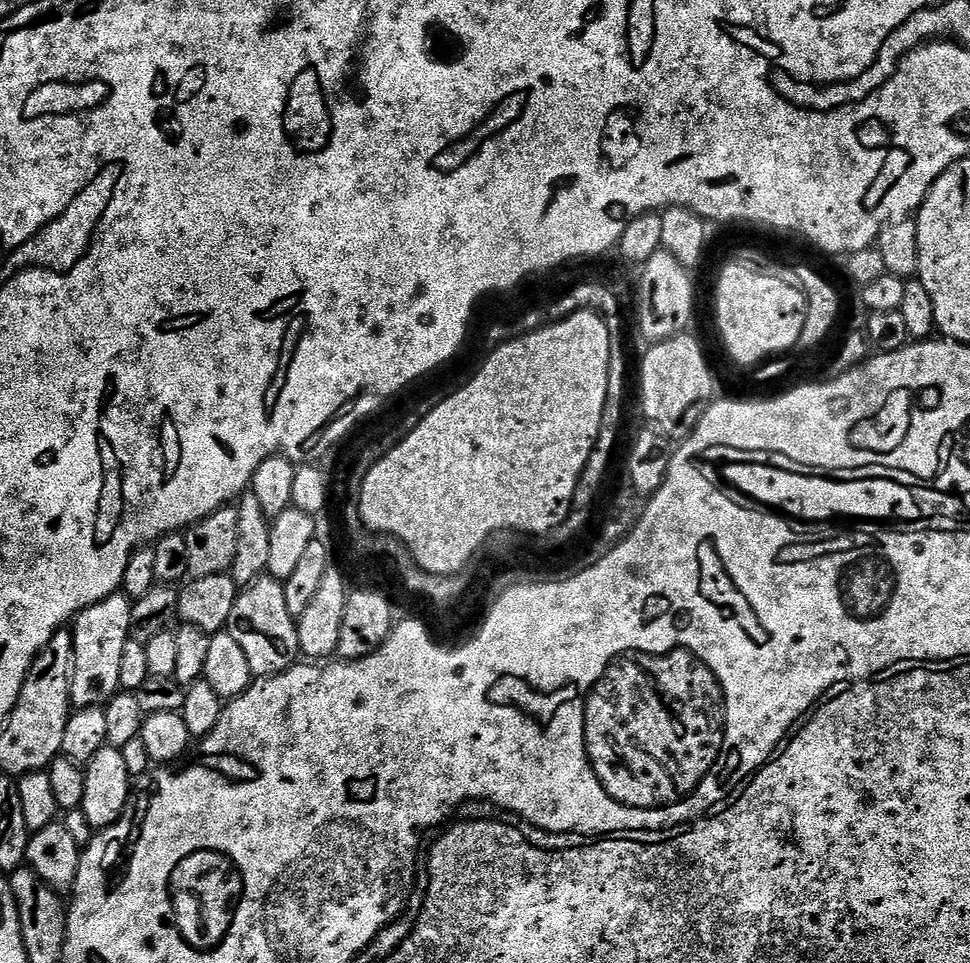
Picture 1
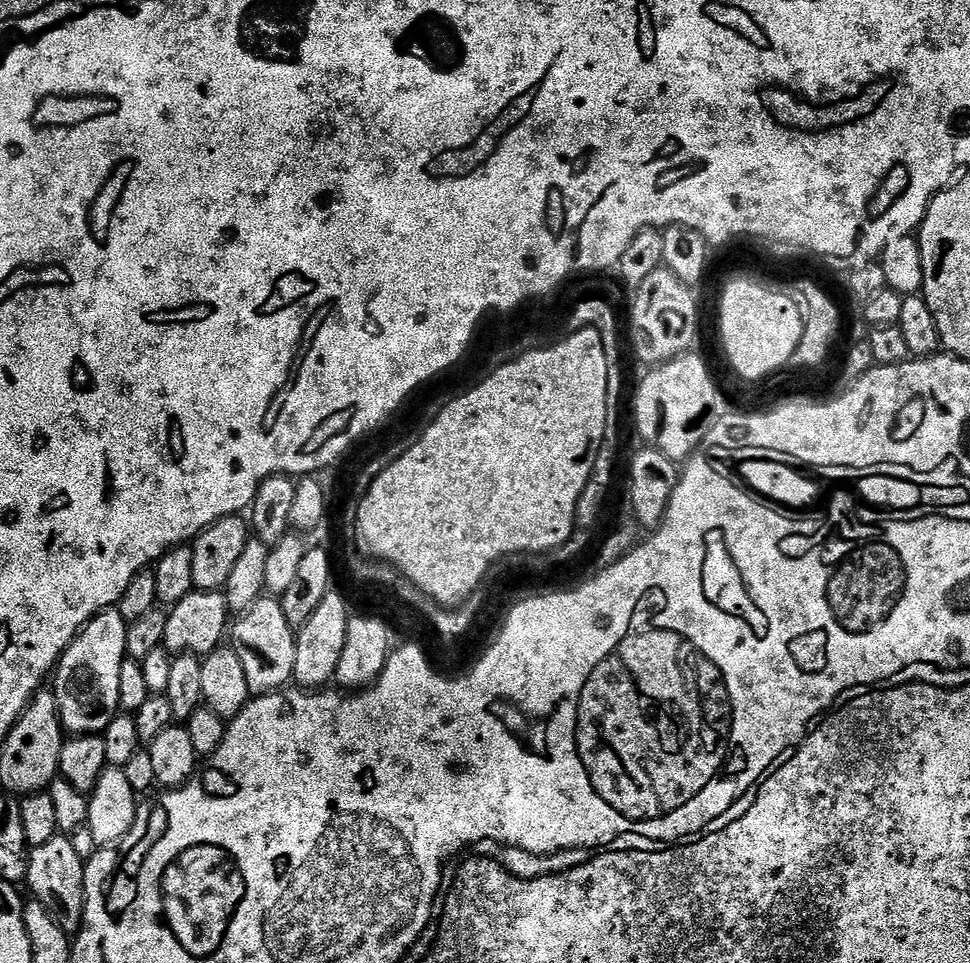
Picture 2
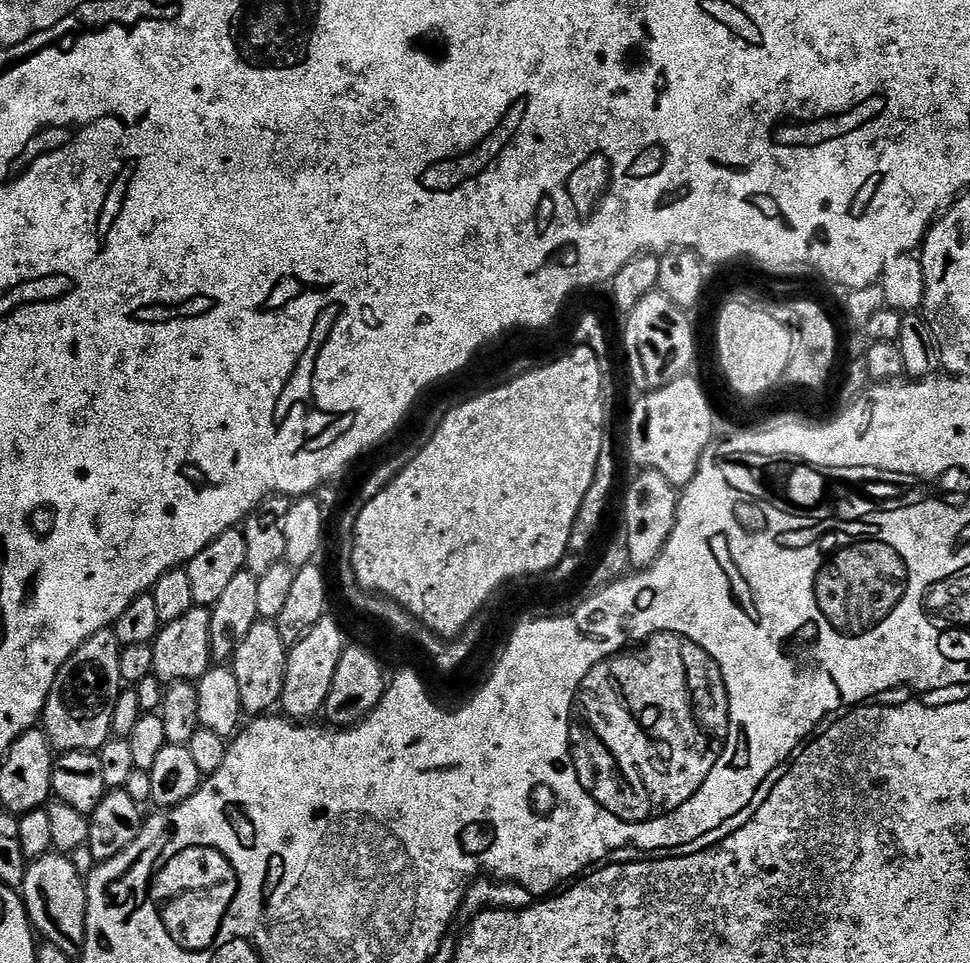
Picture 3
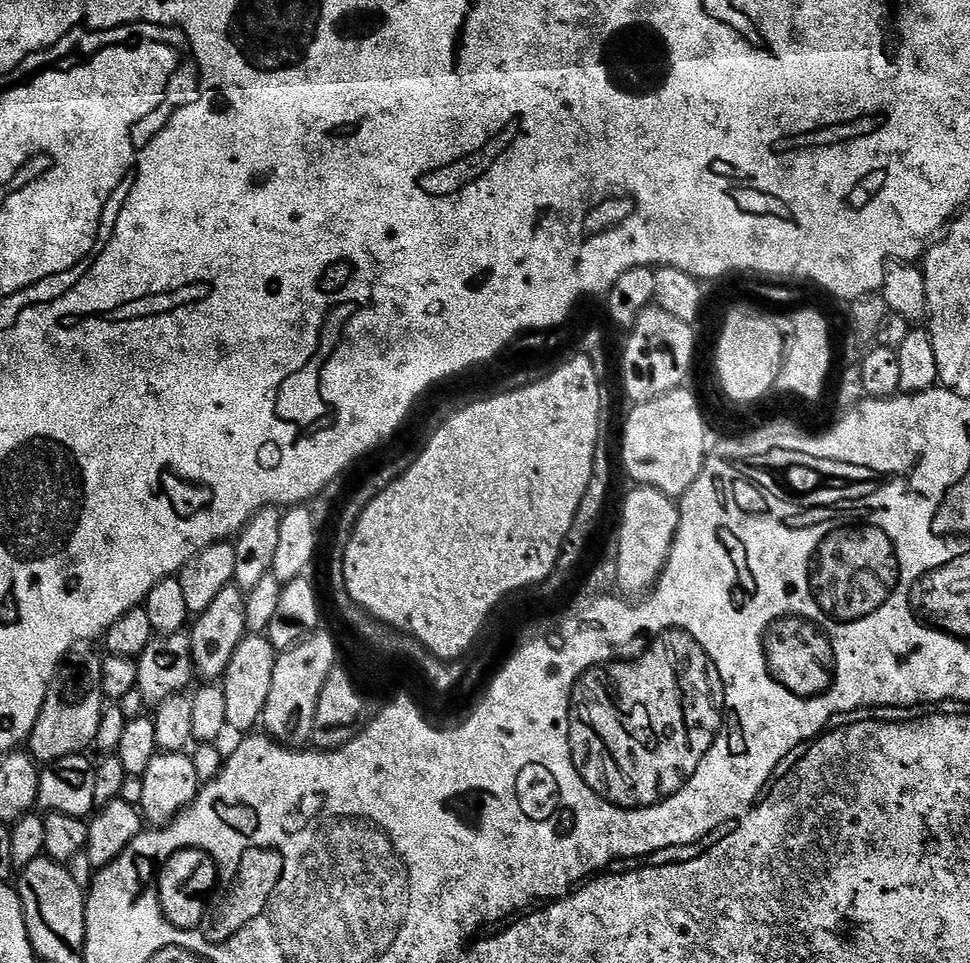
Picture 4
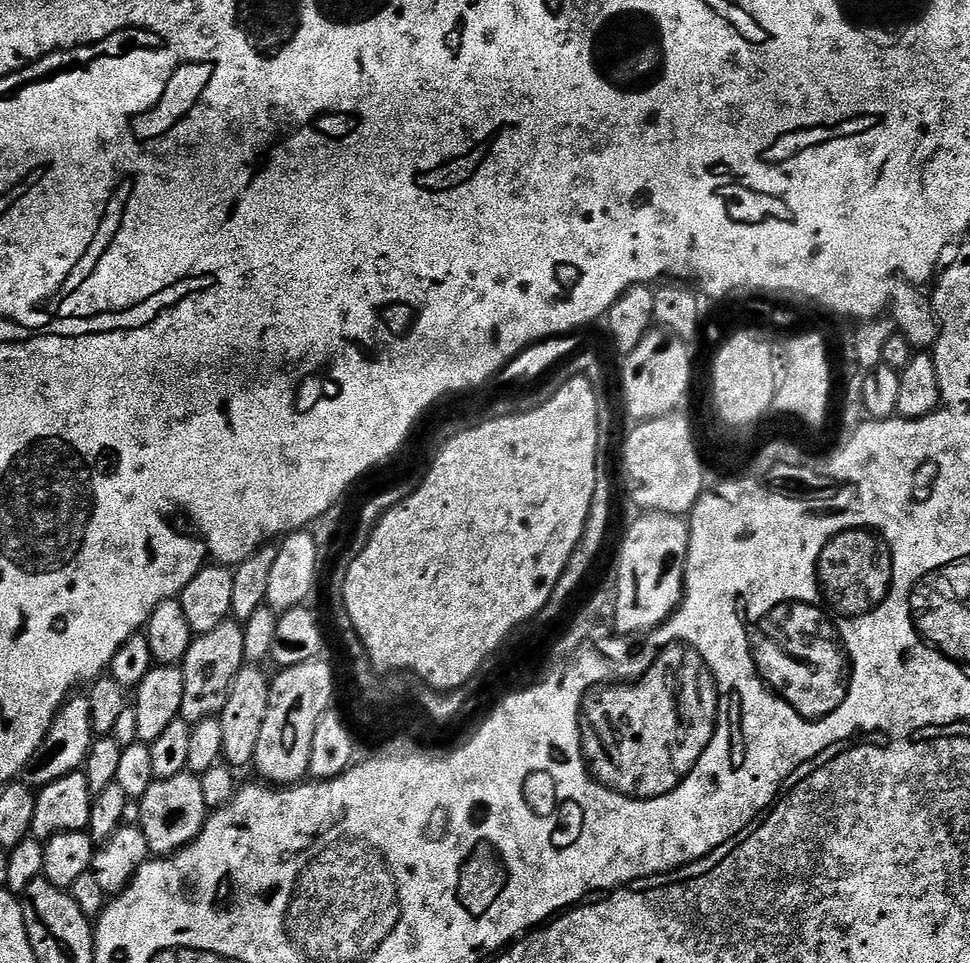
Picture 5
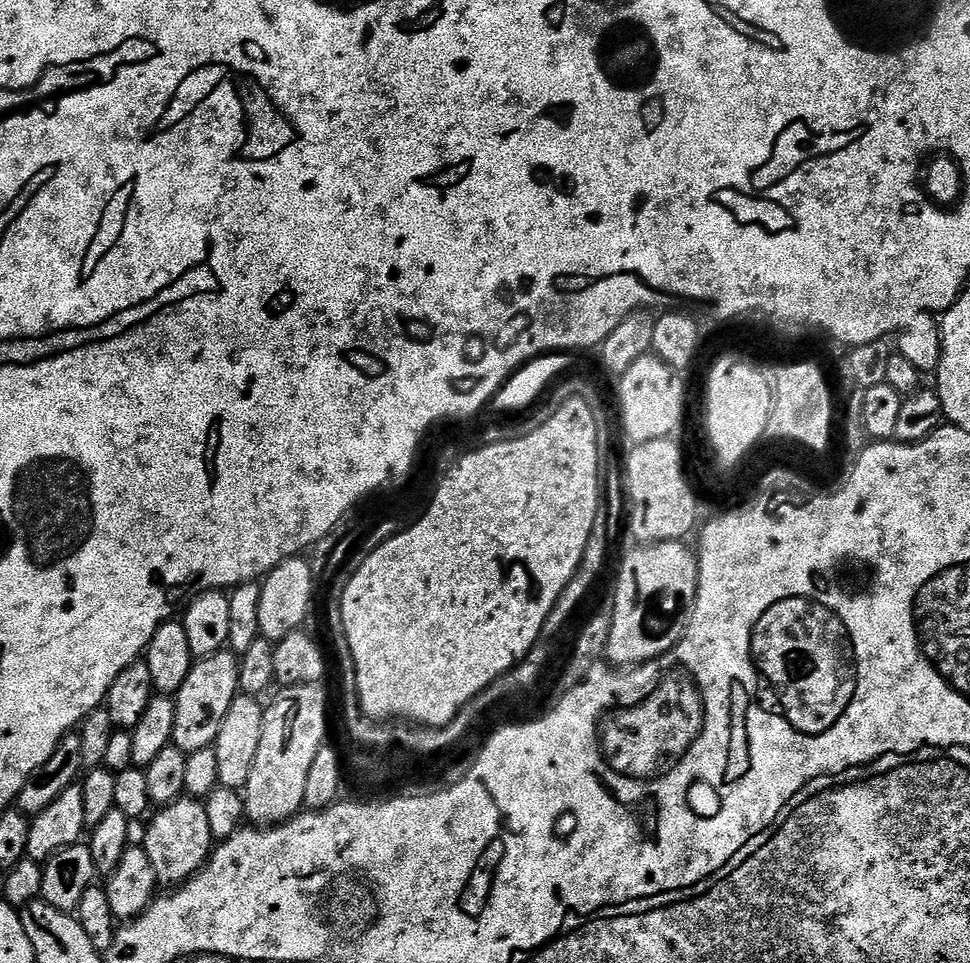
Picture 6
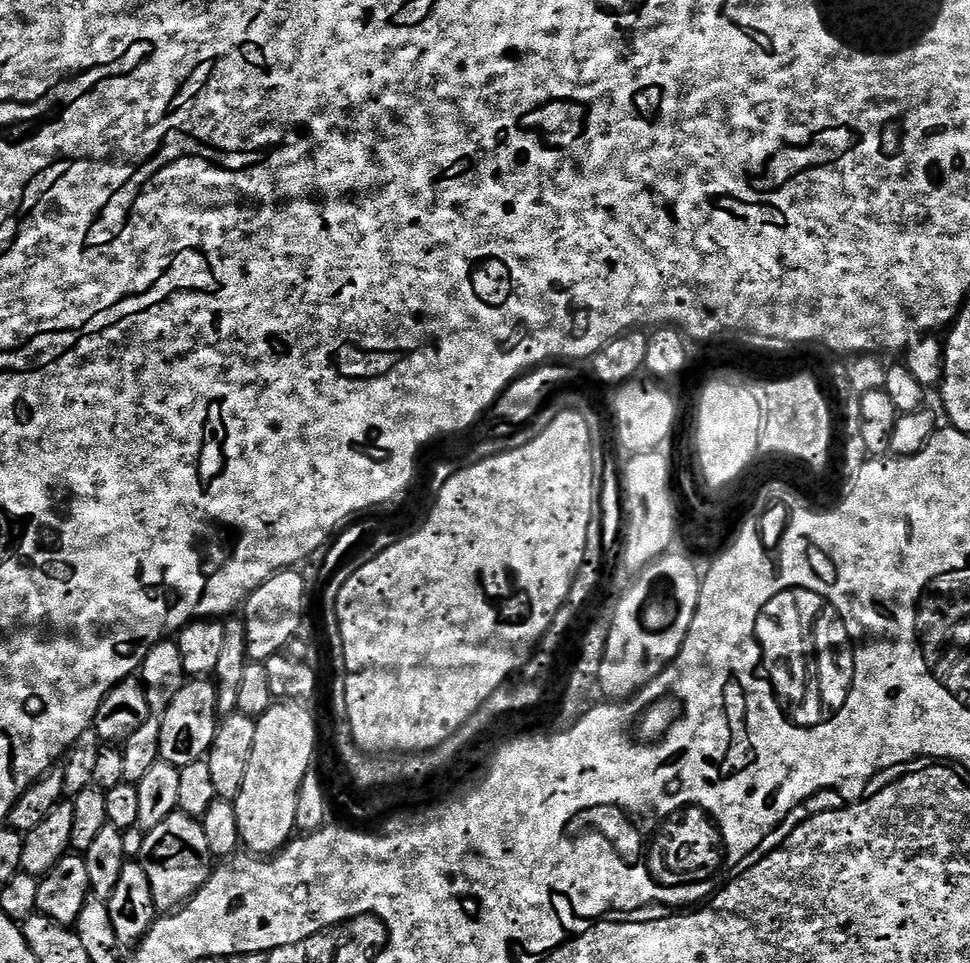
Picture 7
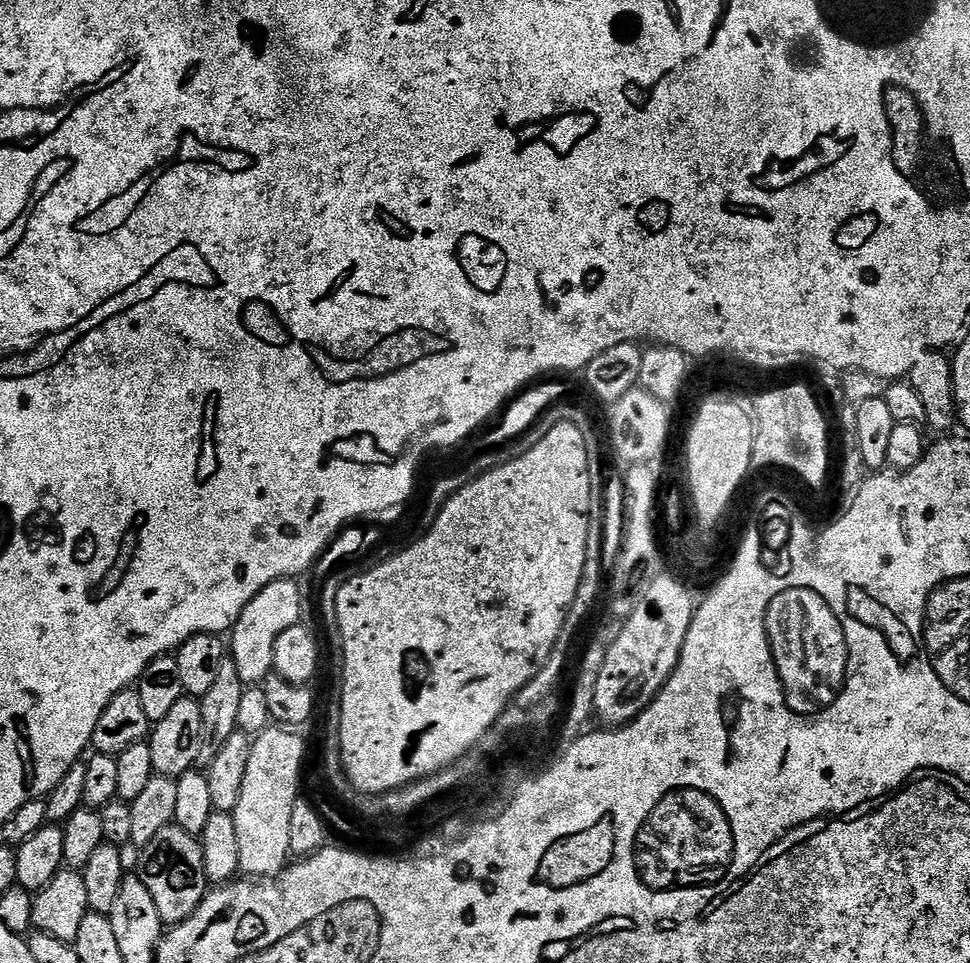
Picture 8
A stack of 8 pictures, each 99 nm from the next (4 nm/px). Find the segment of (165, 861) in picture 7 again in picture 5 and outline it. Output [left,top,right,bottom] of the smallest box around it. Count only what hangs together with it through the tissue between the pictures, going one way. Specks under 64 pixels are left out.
[139,770,210,858]

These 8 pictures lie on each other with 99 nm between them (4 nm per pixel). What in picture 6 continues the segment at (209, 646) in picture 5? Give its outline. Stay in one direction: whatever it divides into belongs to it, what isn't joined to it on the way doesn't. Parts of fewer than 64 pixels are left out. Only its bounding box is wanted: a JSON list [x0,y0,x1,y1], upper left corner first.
[172,650,240,754]

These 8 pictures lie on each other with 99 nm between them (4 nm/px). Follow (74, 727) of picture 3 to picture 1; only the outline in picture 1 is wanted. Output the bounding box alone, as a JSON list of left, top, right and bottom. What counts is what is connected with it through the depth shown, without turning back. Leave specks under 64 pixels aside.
[71,594,133,708]

